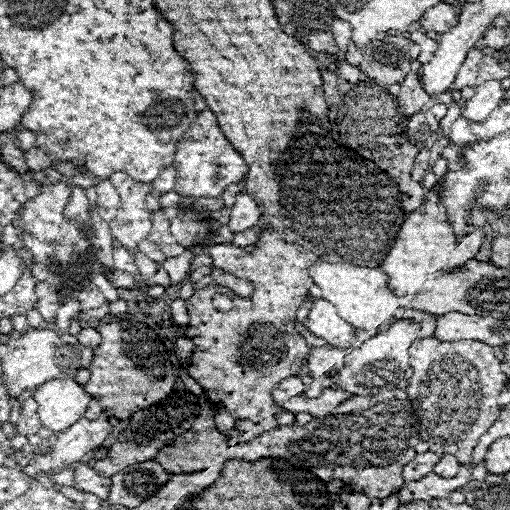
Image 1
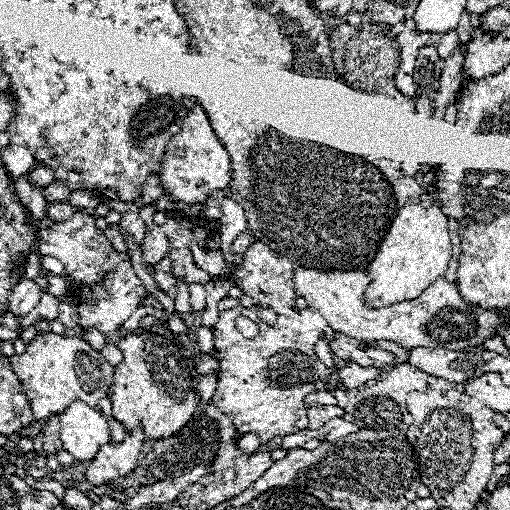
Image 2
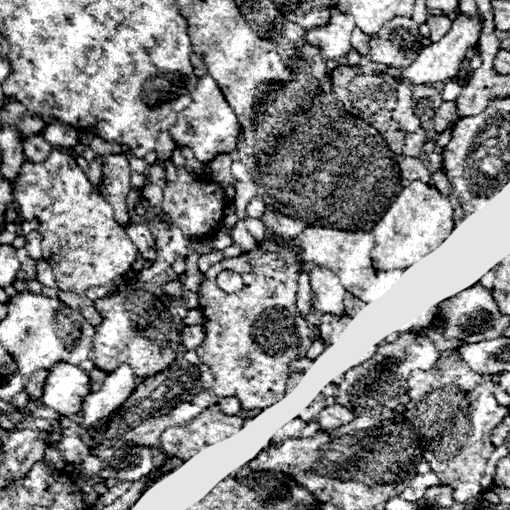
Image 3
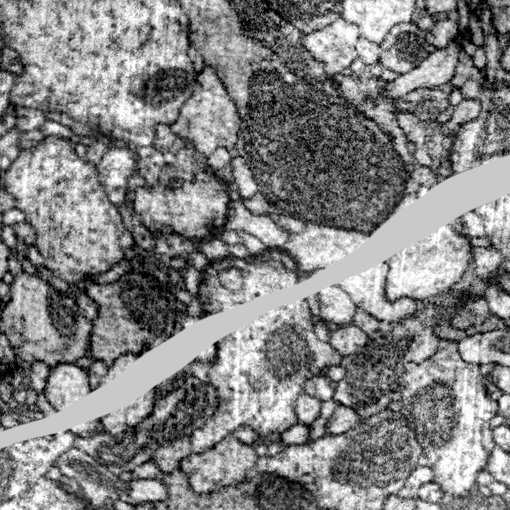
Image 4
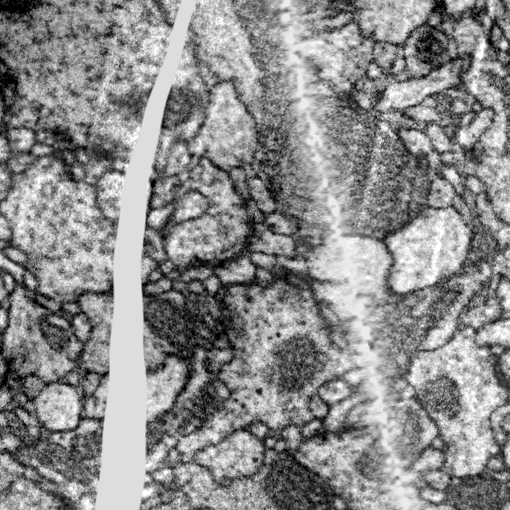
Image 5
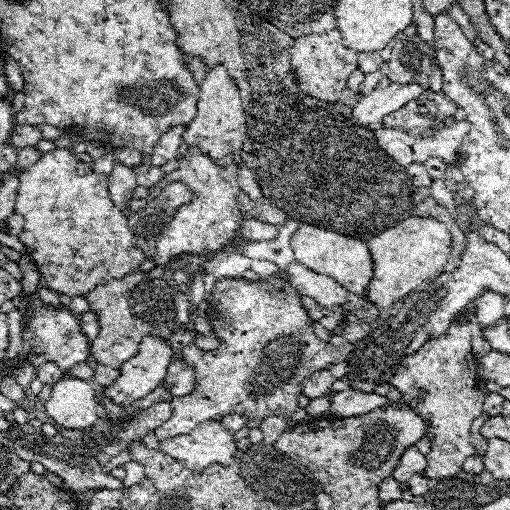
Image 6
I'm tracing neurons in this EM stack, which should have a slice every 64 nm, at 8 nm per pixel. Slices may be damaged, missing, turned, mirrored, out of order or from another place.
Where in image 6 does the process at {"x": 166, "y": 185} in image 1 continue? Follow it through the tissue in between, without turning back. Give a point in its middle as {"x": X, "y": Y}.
{"x": 167, "y": 148}

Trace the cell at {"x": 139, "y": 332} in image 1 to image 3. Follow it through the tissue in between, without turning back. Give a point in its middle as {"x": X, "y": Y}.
{"x": 128, "y": 337}

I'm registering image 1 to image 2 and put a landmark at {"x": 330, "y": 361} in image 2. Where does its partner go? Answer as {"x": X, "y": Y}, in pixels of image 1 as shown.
{"x": 306, "y": 340}

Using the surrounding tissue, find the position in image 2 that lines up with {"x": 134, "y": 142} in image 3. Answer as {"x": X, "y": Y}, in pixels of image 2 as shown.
{"x": 120, "y": 183}

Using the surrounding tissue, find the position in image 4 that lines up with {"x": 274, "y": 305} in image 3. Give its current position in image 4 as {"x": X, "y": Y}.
{"x": 284, "y": 319}

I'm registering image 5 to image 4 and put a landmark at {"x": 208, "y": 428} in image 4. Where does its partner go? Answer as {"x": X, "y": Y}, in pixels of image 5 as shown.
{"x": 223, "y": 422}

